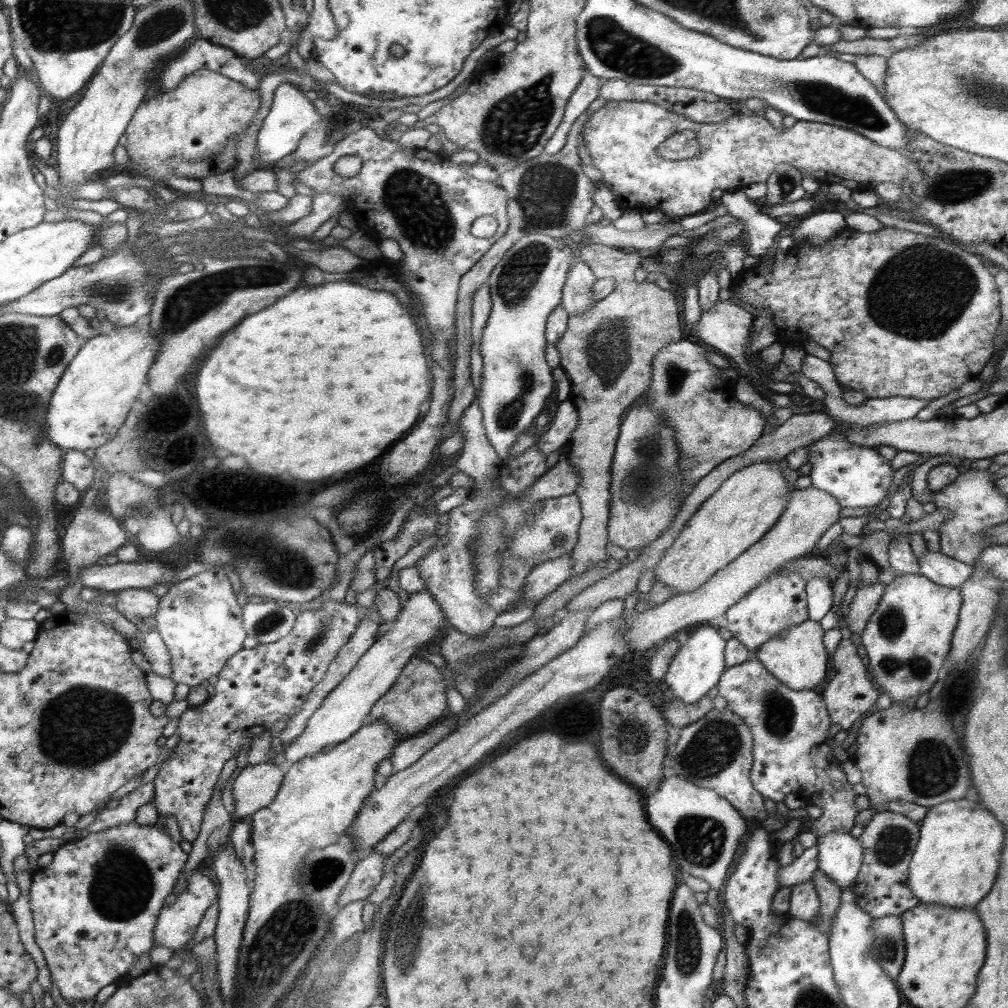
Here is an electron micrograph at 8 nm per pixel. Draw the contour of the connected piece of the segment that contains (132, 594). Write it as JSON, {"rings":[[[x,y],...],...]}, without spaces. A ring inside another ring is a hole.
{"rings":[[[124,589],[115,592],[117,598],[116,610],[124,618],[137,624],[153,625],[153,619],[158,611],[158,597],[150,589]]]}

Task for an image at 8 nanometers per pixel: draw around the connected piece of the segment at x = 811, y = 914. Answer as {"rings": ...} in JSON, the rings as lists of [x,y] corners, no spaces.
{"rings":[[[812,879],[795,884],[791,888],[788,914],[815,924],[820,901]]]}

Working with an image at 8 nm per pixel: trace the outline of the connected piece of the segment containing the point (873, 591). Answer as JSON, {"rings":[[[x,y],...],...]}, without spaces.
{"rings":[[[878,580],[870,585],[864,585],[863,588],[858,588],[856,596],[849,605],[848,616],[844,618],[852,633],[862,634],[866,623],[878,606],[878,602],[882,599],[885,588],[886,585]]]}

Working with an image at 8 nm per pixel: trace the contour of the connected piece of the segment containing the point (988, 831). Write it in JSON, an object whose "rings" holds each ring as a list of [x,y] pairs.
{"rings":[[[970,800],[937,804],[920,821],[919,841],[909,864],[909,887],[920,903],[974,908],[994,886],[1002,846],[1004,828],[982,804]]]}

